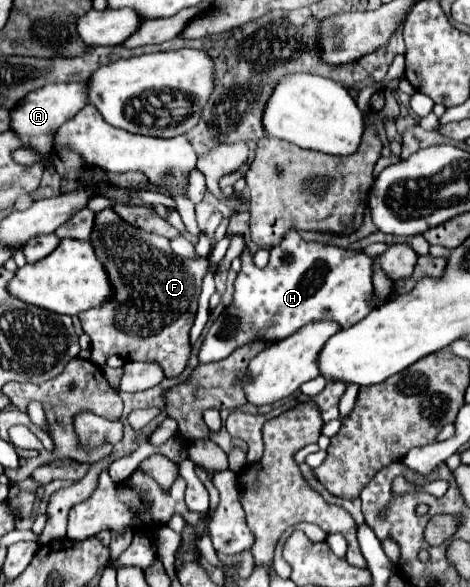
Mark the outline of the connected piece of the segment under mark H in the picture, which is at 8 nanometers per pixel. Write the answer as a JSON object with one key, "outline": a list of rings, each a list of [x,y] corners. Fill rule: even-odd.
{"outline":[[[297,230],[287,232],[281,244],[271,248],[271,260],[265,268],[253,264],[253,254],[245,246],[241,272],[235,278],[233,302],[213,320],[199,350],[199,362],[219,362],[237,348],[253,342],[285,340],[311,322],[331,320],[341,328],[349,328],[375,308],[371,276],[373,258],[367,252],[345,250],[323,242],[305,242]],[[285,254],[291,254],[289,262],[283,260]]]}

